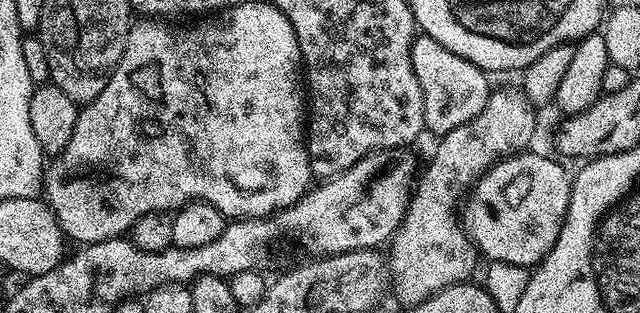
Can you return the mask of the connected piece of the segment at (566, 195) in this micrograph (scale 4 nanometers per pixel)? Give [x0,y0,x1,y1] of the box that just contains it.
[462,150,573,269]

